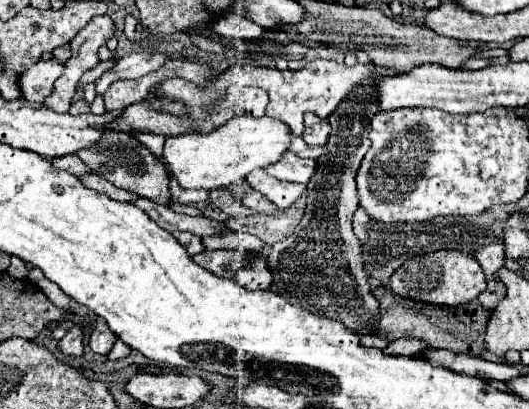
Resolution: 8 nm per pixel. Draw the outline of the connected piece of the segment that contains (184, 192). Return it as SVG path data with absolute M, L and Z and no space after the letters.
M168 171L168 177L170 177L170 187L176 187L176 193L172 191L172 201L174 203L198 203L198 201L206 201L208 199L208 191L180 187L178 181L170 175L170 171Z

